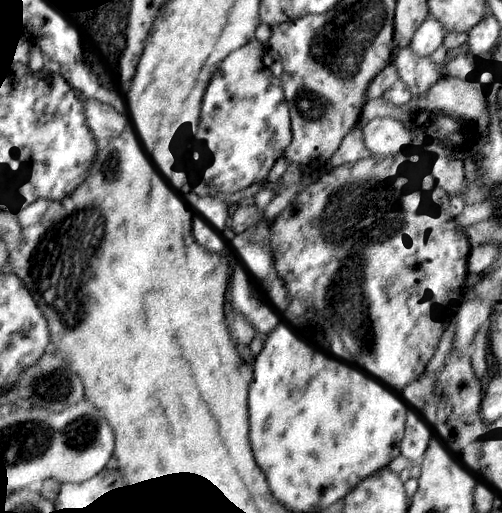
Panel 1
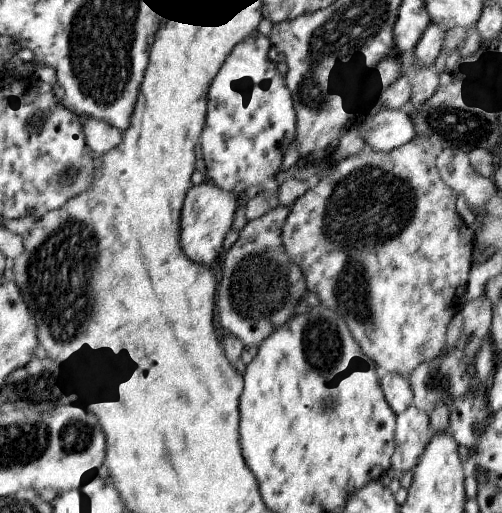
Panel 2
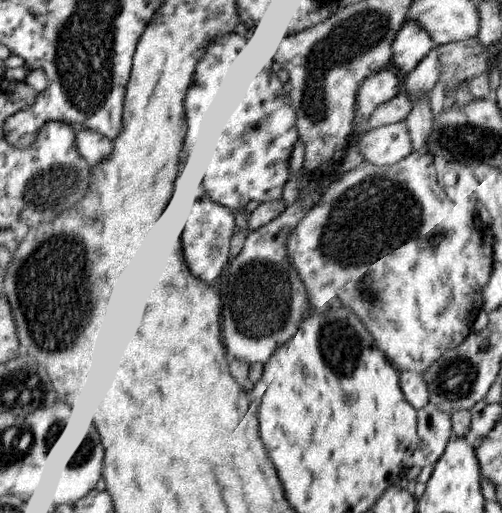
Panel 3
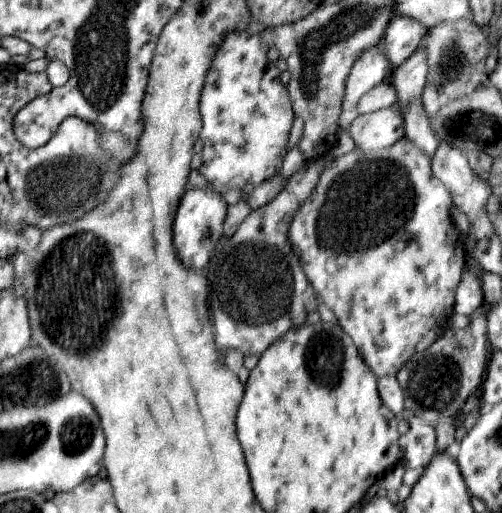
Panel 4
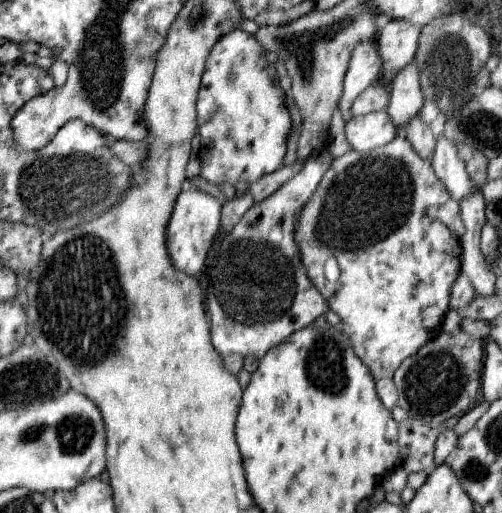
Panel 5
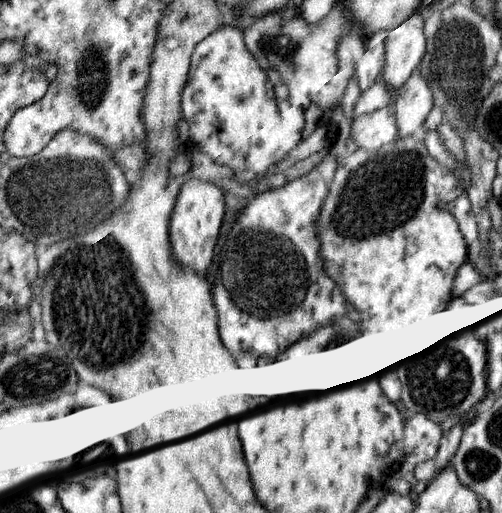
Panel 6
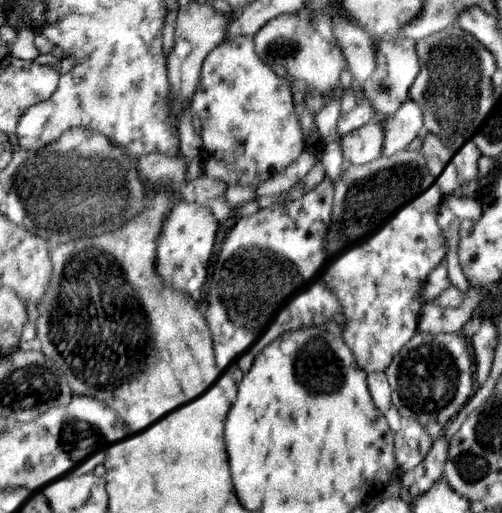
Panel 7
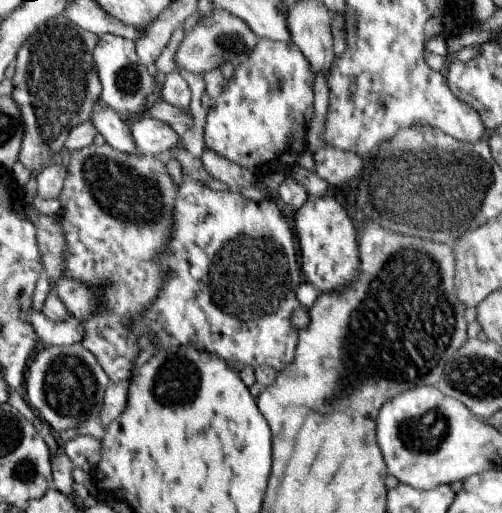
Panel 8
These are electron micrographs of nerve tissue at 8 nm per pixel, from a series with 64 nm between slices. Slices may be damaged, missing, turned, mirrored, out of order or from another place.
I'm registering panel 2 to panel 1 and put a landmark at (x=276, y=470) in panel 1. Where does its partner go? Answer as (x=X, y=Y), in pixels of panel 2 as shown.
(x=268, y=477)

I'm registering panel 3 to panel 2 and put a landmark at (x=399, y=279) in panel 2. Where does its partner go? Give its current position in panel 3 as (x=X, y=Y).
(x=421, y=277)

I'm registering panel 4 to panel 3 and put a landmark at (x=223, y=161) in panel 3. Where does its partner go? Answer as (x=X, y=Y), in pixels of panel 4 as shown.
(x=222, y=148)

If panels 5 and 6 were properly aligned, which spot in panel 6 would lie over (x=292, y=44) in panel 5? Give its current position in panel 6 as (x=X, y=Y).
(x=284, y=49)

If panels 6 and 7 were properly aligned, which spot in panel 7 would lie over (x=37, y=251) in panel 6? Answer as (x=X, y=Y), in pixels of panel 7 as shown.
(x=48, y=246)

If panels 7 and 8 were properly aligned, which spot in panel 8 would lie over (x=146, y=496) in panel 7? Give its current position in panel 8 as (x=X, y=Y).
(x=350, y=503)

